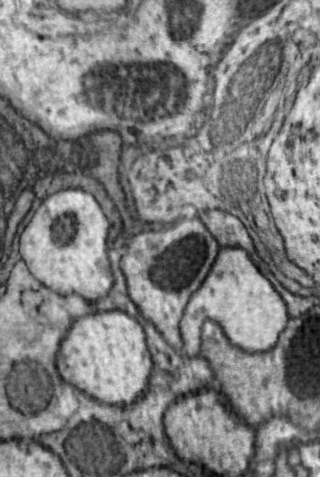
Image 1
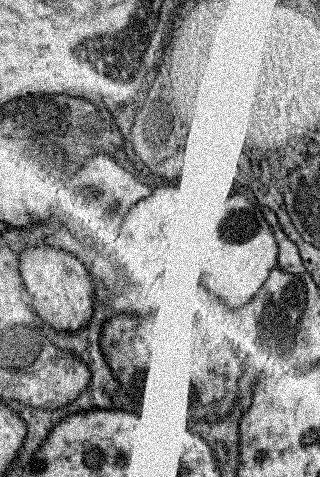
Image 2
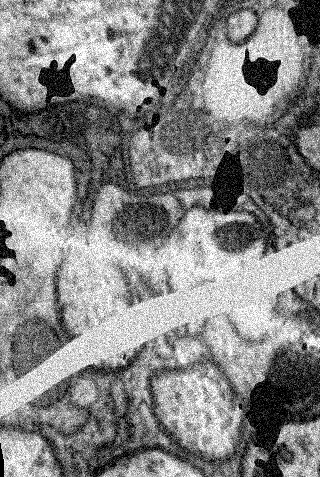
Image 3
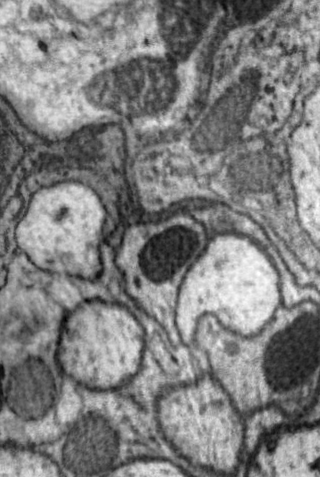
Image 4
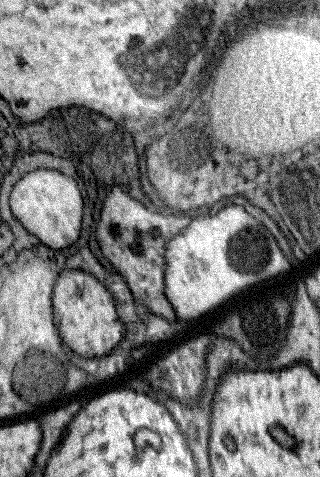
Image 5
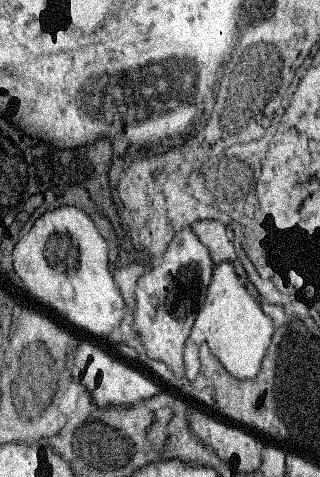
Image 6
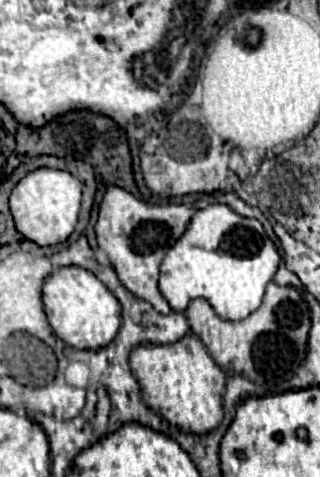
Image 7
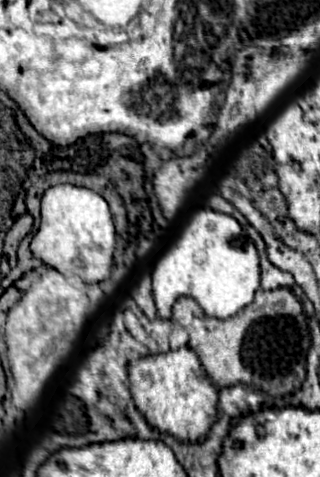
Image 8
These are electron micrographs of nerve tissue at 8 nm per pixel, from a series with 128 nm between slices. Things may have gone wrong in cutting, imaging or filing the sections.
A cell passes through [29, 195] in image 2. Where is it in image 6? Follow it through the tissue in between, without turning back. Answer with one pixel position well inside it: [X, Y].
[63, 258]

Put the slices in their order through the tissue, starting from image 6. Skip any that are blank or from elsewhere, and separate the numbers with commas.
6, 1, 4, 8, 3, 7, 5, 2

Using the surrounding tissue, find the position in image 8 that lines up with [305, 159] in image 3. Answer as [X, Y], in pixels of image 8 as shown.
[295, 163]

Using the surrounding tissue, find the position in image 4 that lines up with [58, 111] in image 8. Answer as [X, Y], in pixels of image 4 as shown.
[45, 105]

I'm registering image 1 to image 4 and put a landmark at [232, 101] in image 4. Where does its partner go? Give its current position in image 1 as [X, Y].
[230, 106]

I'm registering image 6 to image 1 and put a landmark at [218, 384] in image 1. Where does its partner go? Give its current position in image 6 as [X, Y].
[212, 396]

